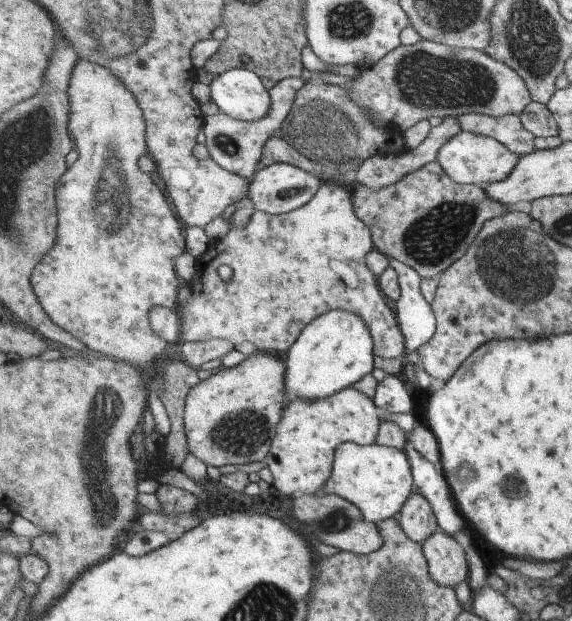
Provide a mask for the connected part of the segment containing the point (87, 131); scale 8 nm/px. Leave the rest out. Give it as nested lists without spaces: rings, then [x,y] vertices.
[[[80,56],[73,69],[72,83],[70,84],[71,116],[69,117],[69,132],[79,151],[80,159],[62,176],[57,185],[57,204],[59,205],[59,241],[53,247],[52,253],[47,255],[33,271],[32,283],[34,291],[39,294],[41,304],[54,323],[70,333],[74,333],[88,349],[105,355],[112,355],[112,349],[120,349],[120,343],[166,343],[167,341],[154,331],[150,323],[150,312],[157,307],[176,309],[178,289],[183,282],[176,273],[176,259],[186,252],[185,227],[174,213],[170,199],[165,192],[158,189],[158,185],[150,179],[150,174],[138,167],[138,159],[149,153],[147,144],[147,119],[143,114],[137,95],[123,82],[123,79],[110,68],[100,65],[91,57]]]

